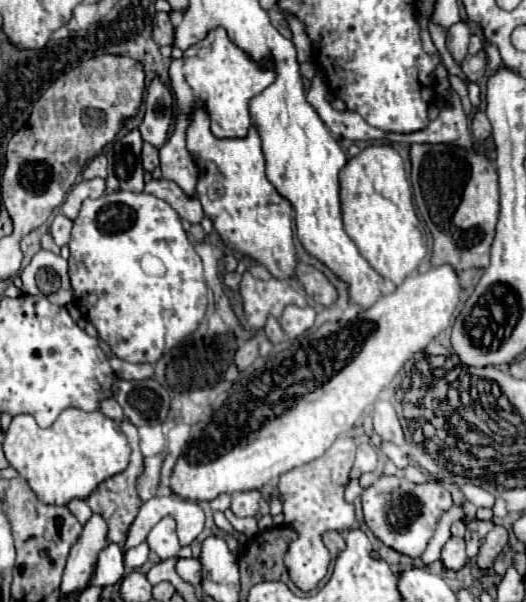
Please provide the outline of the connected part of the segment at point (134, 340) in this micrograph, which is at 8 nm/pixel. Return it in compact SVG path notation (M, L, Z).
M104 193L98 199L86 199L80 215L74 219L70 247L70 281L74 301L80 313L94 323L98 335L110 349L130 363L154 363L170 351L186 335L194 333L206 311L206 283L202 275L202 261L182 229L182 221L166 201L150 193Z

